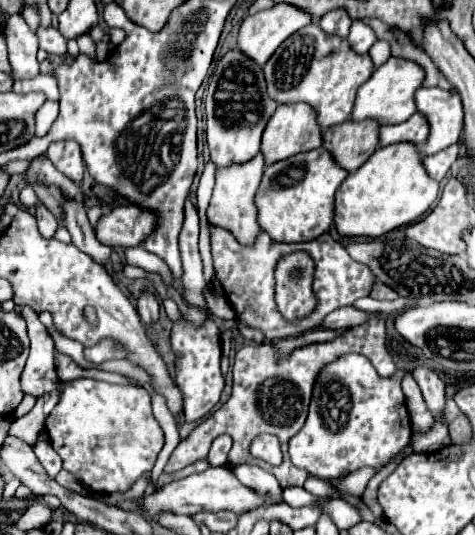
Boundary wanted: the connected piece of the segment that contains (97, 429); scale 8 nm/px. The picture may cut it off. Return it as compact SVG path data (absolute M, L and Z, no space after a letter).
M76 379L68 387L64 387L58 405L46 419L46 431L50 433L54 451L64 461L64 469L70 471L90 491L104 495L116 491L128 491L144 471L150 471L162 449L162 437L164 437L158 421L152 415L150 395L144 387L122 387L96 379Z

